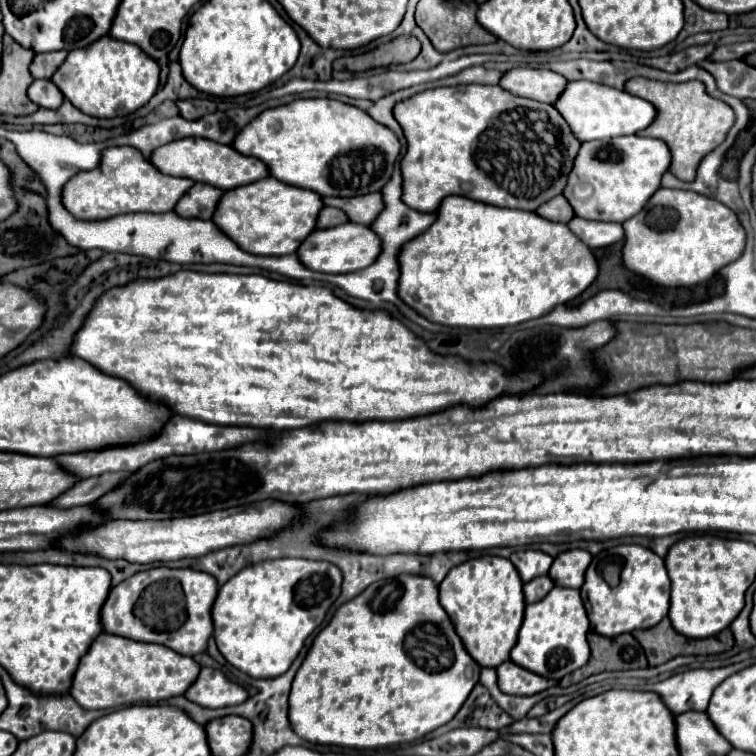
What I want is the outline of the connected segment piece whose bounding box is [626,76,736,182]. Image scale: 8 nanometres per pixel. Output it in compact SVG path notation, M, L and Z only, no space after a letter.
M638 76L626 84L626 92L640 96L656 106L656 110L658 110L656 120L650 124L650 128L646 128L644 132L638 132L638 134L650 136L650 138L660 138L670 146L670 152L672 152L670 172L684 182L692 182L696 178L696 168L698 168L700 160L724 142L724 138L728 136L728 132L736 120L734 110L726 102L712 98L706 92L706 86L700 82L672 84L672 82L658 82L658 80Z

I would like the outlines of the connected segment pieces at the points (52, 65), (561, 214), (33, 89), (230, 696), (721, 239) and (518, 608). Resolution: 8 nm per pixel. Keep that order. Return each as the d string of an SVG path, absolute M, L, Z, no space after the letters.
M66 50L58 52L46 52L46 54L36 54L32 64L30 64L30 74L34 78L52 78L52 74L58 70L58 66L66 58Z
M556 196L548 200L548 204L542 204L536 212L552 222L564 222L564 224L568 224L574 218L574 210L564 196Z
M34 80L28 88L28 98L42 108L58 108L64 102L62 92L56 88L52 80Z
M202 668L194 684L184 692L184 696L204 708L236 706L248 698L242 686L230 682L220 670L214 668Z
M660 188L644 212L622 226L626 230L622 256L628 270L668 288L708 282L720 268L738 260L746 246L746 230L728 206L688 190Z
M482 556L454 566L440 584L440 604L450 616L466 652L480 666L496 668L508 660L526 608L522 580L510 560Z

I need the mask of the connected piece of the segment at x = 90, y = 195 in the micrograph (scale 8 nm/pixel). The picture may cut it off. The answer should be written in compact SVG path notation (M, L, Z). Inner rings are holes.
M132 146L106 148L98 168L88 172L78 172L64 186L64 206L70 214L82 220L104 220L116 214L128 212L170 212L176 200L192 188L190 178L174 178L162 174L140 150Z

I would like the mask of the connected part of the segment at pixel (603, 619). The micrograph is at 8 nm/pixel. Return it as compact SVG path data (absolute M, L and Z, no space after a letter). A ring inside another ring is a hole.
M620 544L592 558L580 592L592 630L614 638L638 628L652 628L668 614L670 578L664 560L652 550L636 544Z

